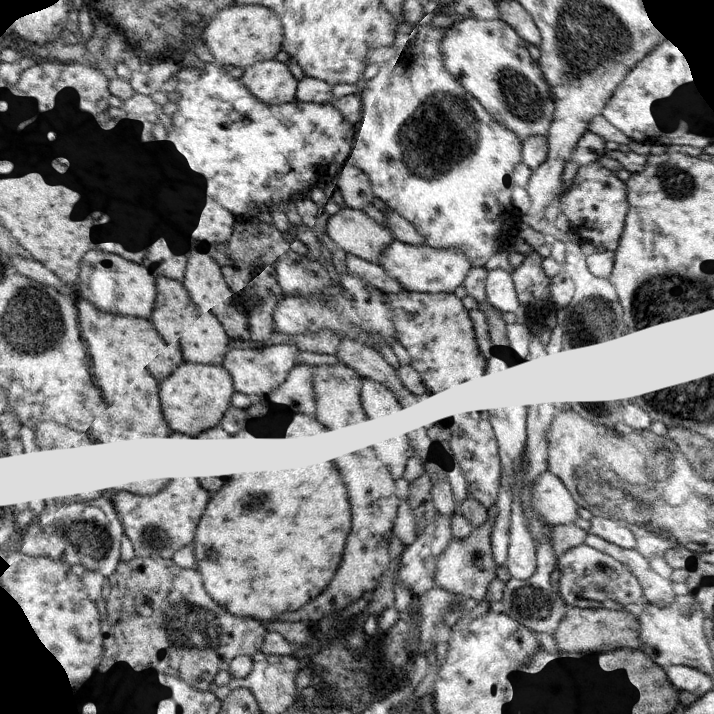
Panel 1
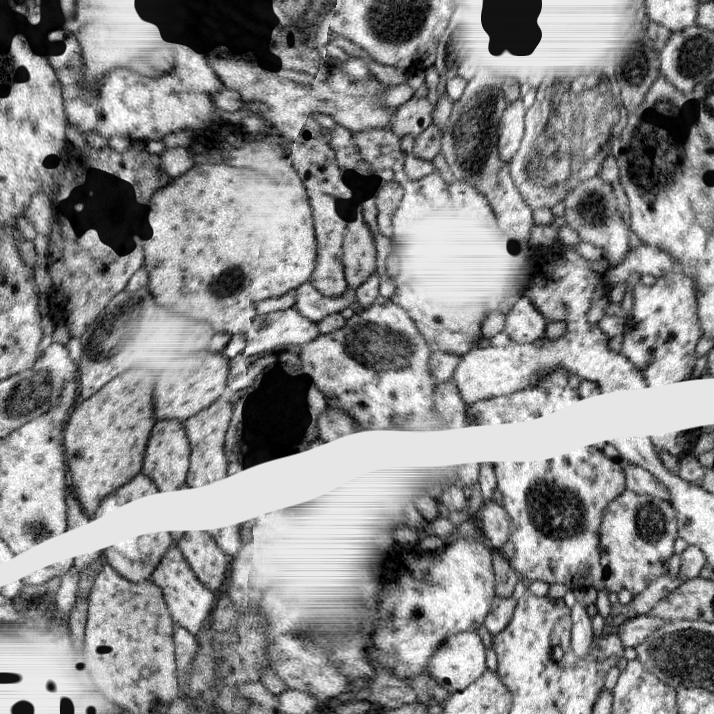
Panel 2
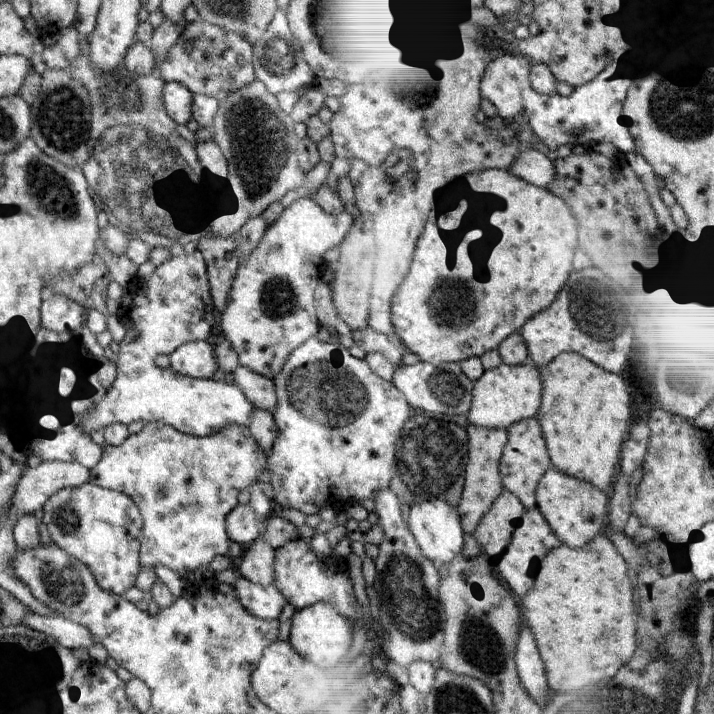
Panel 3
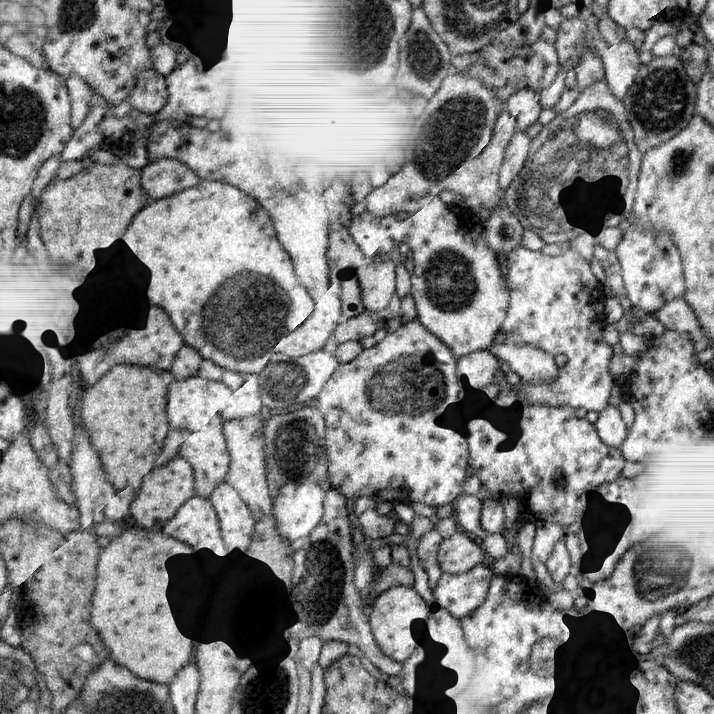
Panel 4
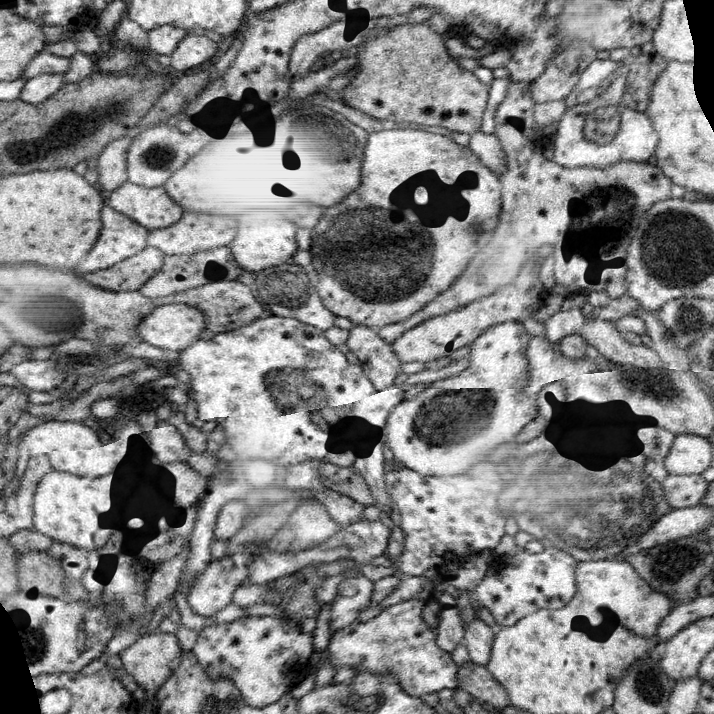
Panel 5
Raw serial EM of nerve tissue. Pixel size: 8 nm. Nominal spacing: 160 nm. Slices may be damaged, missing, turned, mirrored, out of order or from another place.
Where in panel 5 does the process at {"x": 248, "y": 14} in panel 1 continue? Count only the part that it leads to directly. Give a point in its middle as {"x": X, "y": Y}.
{"x": 83, "y": 514}

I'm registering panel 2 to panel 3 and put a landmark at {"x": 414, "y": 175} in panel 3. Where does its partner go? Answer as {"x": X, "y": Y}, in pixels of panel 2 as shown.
{"x": 314, "y": 149}

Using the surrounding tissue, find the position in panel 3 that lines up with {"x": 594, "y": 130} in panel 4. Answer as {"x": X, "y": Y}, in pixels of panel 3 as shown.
{"x": 131, "y": 141}

